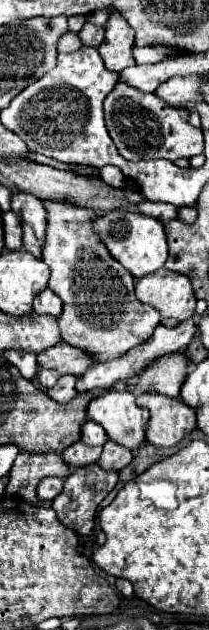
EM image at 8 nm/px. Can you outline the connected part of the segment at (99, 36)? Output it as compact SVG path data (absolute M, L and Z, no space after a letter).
M85 23L83 29L79 31L79 39L83 45L89 45L89 47L97 47L105 37L105 31L103 27L97 27L93 23Z

